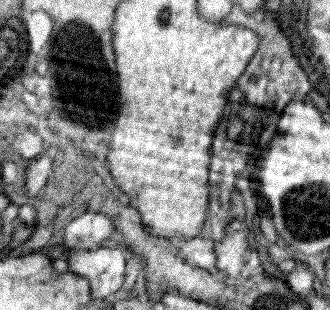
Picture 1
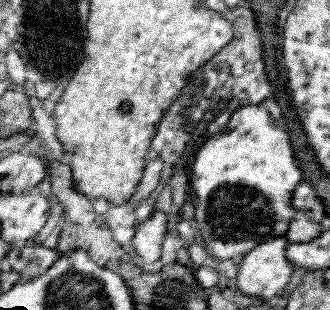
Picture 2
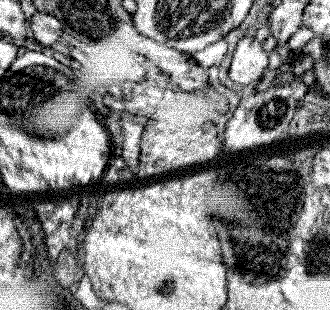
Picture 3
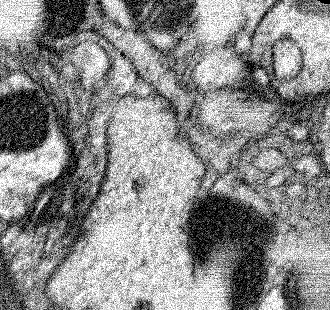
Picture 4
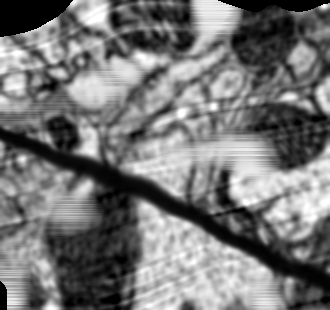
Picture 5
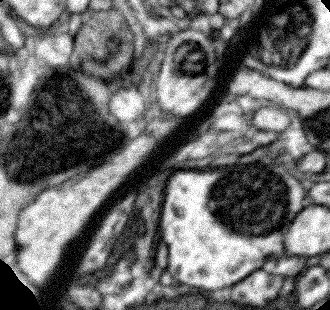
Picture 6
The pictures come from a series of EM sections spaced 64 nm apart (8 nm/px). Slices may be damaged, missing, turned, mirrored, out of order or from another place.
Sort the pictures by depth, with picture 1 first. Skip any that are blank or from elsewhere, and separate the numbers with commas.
1, 2, 4, 5, 3, 6

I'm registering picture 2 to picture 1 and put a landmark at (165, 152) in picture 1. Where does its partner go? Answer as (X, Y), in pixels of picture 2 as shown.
(111, 117)

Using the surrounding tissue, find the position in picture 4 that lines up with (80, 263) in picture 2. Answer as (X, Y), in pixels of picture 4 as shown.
(161, 33)

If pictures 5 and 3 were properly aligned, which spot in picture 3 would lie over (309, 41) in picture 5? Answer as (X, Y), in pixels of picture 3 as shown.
(36, 1)

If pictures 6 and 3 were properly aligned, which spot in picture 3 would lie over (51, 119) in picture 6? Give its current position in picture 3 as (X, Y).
(271, 213)

